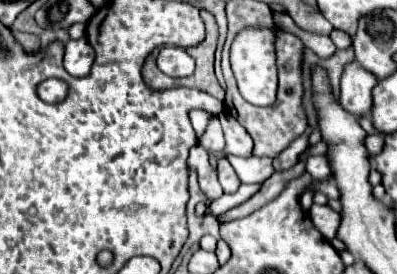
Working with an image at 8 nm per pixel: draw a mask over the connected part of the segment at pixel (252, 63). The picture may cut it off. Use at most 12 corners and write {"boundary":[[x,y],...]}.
{"boundary":[[247,27],[230,64],[242,98],[276,100],[276,30]]}

